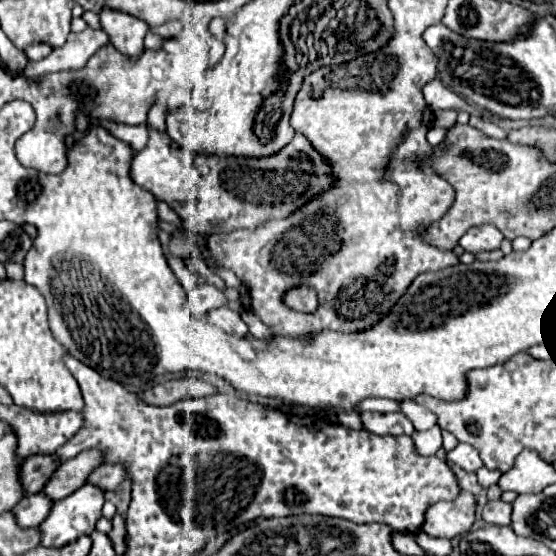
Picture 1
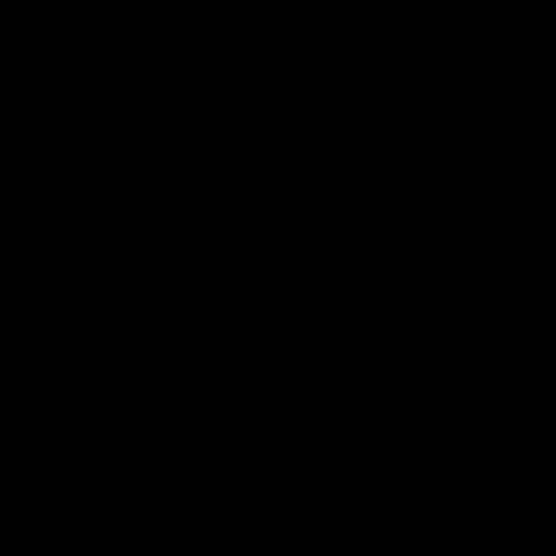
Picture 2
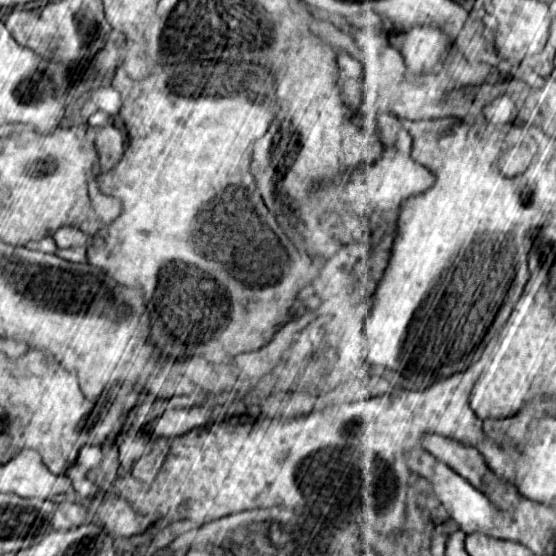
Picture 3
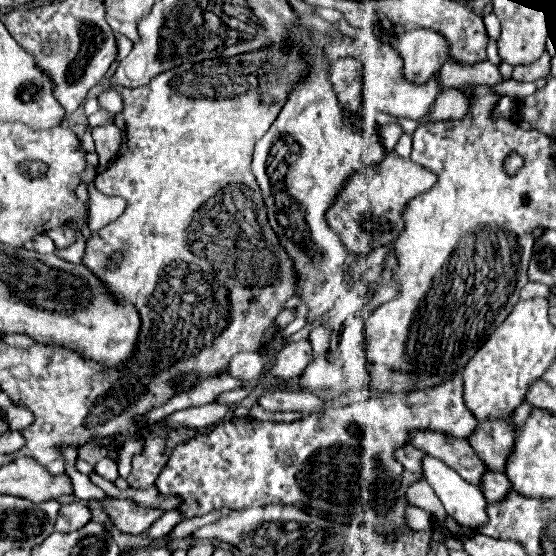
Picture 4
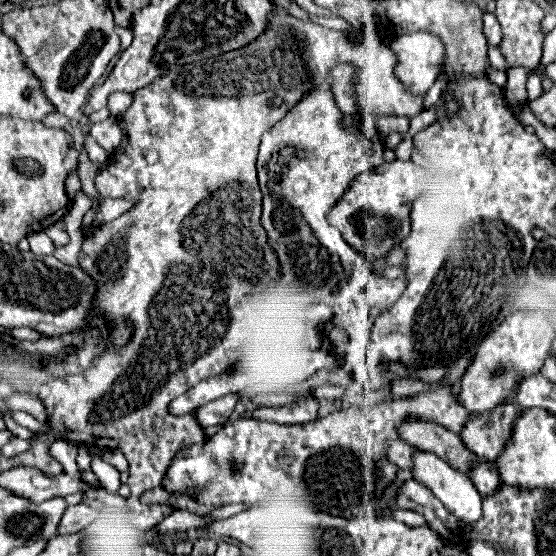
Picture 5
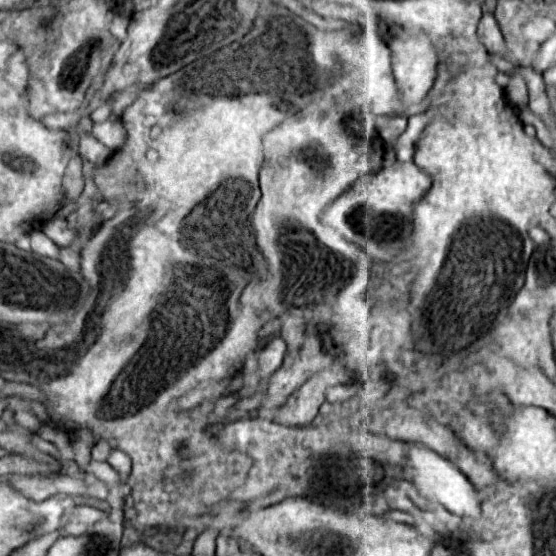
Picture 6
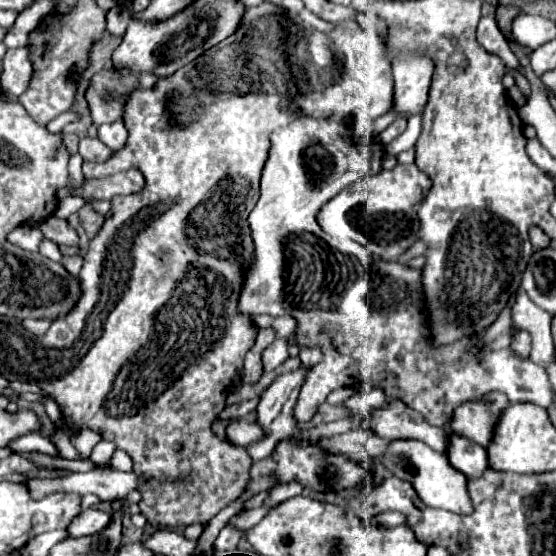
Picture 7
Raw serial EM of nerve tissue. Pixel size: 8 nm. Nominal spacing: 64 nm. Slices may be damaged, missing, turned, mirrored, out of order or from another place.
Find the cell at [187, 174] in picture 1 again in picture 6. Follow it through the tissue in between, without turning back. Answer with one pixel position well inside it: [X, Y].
[378, 213]

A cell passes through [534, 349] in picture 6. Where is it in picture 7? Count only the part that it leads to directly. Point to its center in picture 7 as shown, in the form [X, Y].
[522, 345]

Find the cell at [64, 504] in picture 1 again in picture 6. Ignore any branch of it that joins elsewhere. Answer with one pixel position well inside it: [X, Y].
[439, 480]

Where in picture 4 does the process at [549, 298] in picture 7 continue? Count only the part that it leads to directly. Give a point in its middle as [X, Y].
[555, 262]

